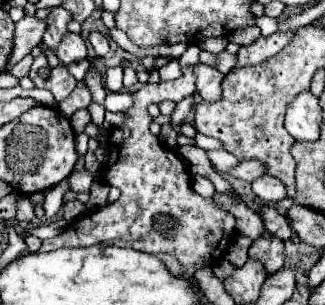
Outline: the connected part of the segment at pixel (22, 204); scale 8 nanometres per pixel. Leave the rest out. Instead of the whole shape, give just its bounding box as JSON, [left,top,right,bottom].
[17,196,35,222]

